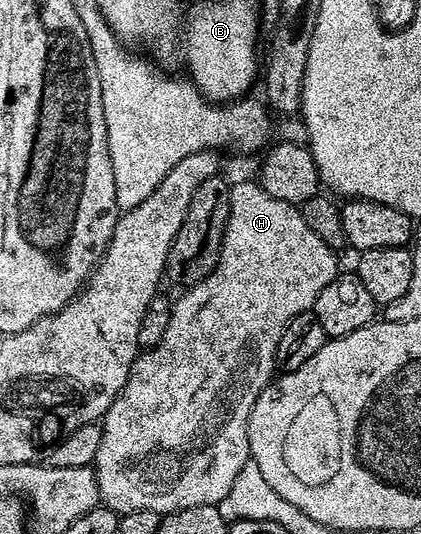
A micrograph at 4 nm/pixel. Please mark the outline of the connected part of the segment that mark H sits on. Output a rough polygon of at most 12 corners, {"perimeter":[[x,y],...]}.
{"perimeter":[[230,189],[216,269],[102,416],[119,517],[213,507],[276,345],[340,273],[301,210]]}

